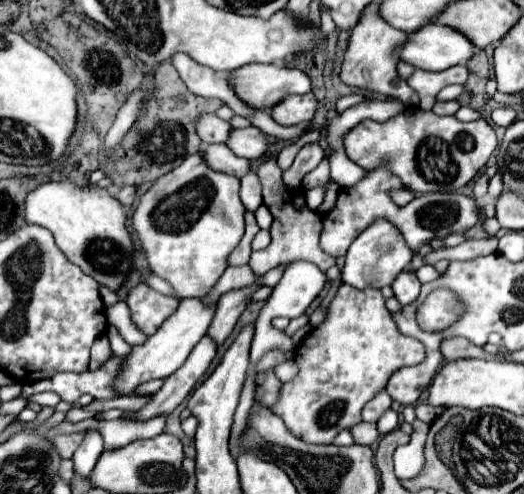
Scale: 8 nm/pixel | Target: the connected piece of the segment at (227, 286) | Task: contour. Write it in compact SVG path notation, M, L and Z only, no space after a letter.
M241 265L241 267L227 267L223 277L217 281L217 285L213 287L213 291L203 297L203 299L219 299L221 293L227 293L231 289L237 289L237 287L245 287L245 285L251 285L251 283L257 283L257 277L253 277L253 271L249 265Z

